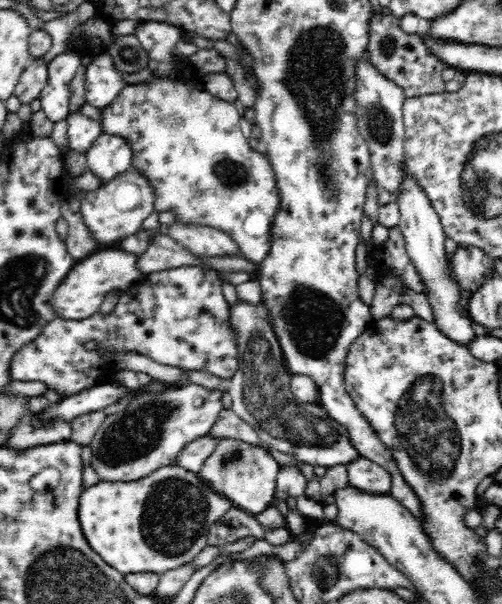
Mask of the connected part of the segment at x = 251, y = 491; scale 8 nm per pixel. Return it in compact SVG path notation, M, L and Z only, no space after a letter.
M223 438L203 462L198 476L215 492L231 500L237 508L254 514L269 508L281 465L265 447L240 439Z

